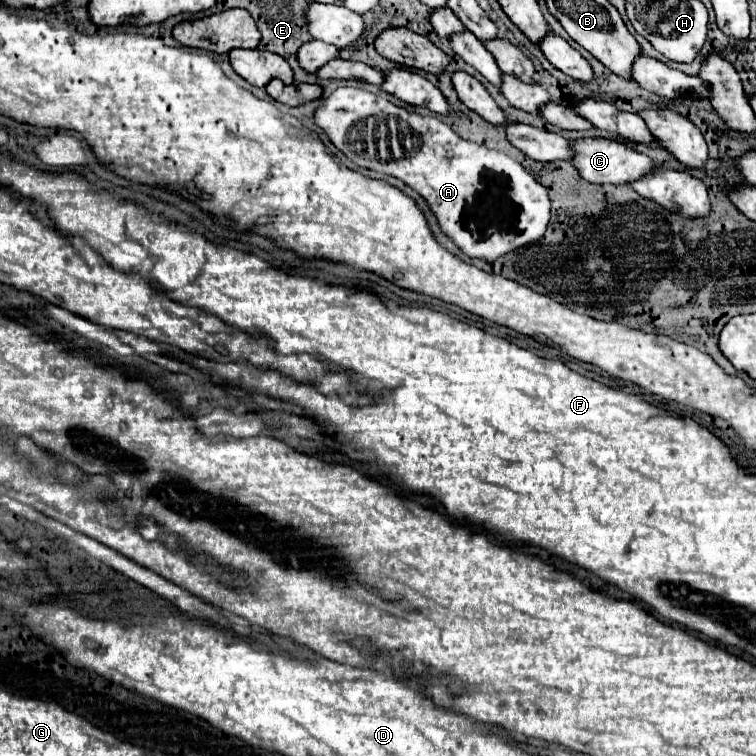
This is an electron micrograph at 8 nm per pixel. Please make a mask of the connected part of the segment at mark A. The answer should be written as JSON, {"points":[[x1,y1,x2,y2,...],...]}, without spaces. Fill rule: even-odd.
{"points":[[339,87,315,111,315,125,321,127,331,143,345,153,357,167,373,169,401,179,415,189,433,211,441,231,469,257,495,261,501,255,529,245,543,237,549,223,547,189,537,183,525,167,505,153,461,139,447,123,433,115,419,115,363,89],[377,145,393,145,393,159,381,159]]}

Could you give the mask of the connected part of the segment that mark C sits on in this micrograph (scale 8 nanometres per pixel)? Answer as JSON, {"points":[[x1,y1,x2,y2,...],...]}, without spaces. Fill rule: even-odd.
{"points":[[589,137,589,139,575,139,569,143,569,147,573,149,573,167,579,171,579,175,589,181,589,183,613,183,613,185,621,185,621,183,631,183,637,177,643,177,645,173,653,171,655,165,653,161,639,153,637,149,619,143,619,141,611,141,611,139,601,139,601,137]]}

